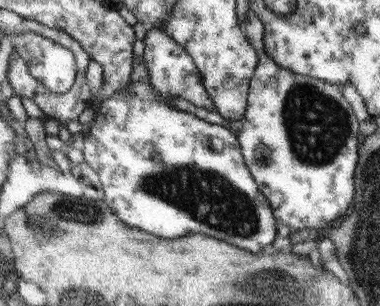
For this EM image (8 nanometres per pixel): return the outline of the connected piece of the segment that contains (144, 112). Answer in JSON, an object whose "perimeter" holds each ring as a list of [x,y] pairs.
{"perimeter":[[[141,58],[133,60],[132,80],[126,88],[129,94],[122,94],[121,91],[113,93],[109,98],[103,99],[101,104],[95,109],[93,126],[91,126],[87,135],[84,136],[83,142],[79,148],[83,151],[84,161],[93,169],[97,171],[102,189],[104,190],[103,203],[109,206],[111,210],[116,213],[118,217],[125,224],[131,228],[141,228],[153,236],[161,236],[167,240],[173,238],[181,238],[187,234],[205,234],[213,238],[219,238],[229,244],[236,245],[237,248],[245,249],[247,252],[262,252],[269,250],[272,242],[277,236],[277,229],[279,222],[276,220],[275,213],[272,211],[272,205],[267,202],[267,197],[259,189],[256,180],[253,180],[252,171],[247,167],[244,162],[243,150],[240,148],[239,138],[236,134],[223,126],[215,126],[209,124],[201,118],[197,118],[195,114],[181,111],[177,107],[168,103],[168,98],[157,96],[156,90],[152,87],[149,80],[148,66],[144,64]]]}

